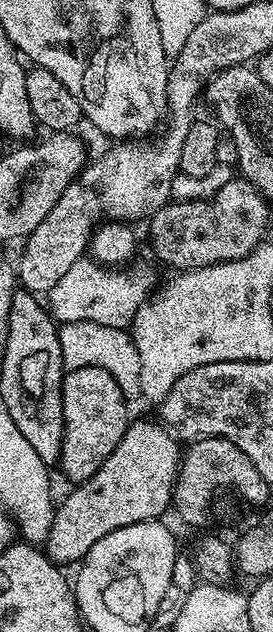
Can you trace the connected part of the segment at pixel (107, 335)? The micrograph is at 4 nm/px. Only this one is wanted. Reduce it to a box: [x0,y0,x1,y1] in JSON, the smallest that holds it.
[59,321,142,403]

